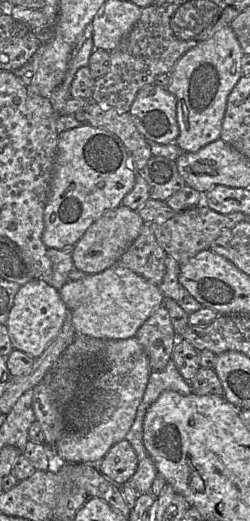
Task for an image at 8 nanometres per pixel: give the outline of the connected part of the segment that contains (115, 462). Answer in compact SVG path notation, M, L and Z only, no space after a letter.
M127 439L115 444L98 464L98 471L118 485L132 479L137 468L136 452Z

